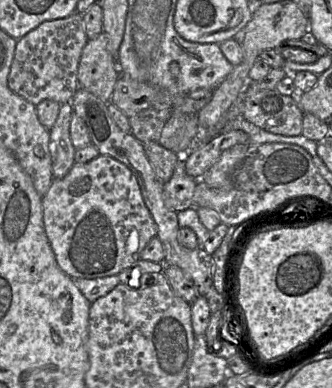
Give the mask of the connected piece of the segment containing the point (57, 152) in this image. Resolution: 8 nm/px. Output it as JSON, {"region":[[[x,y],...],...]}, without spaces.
{"region":[[[70,102],[60,106],[56,122],[50,129],[49,150],[54,179],[63,178],[75,164],[75,151],[70,136],[73,107]]]}

